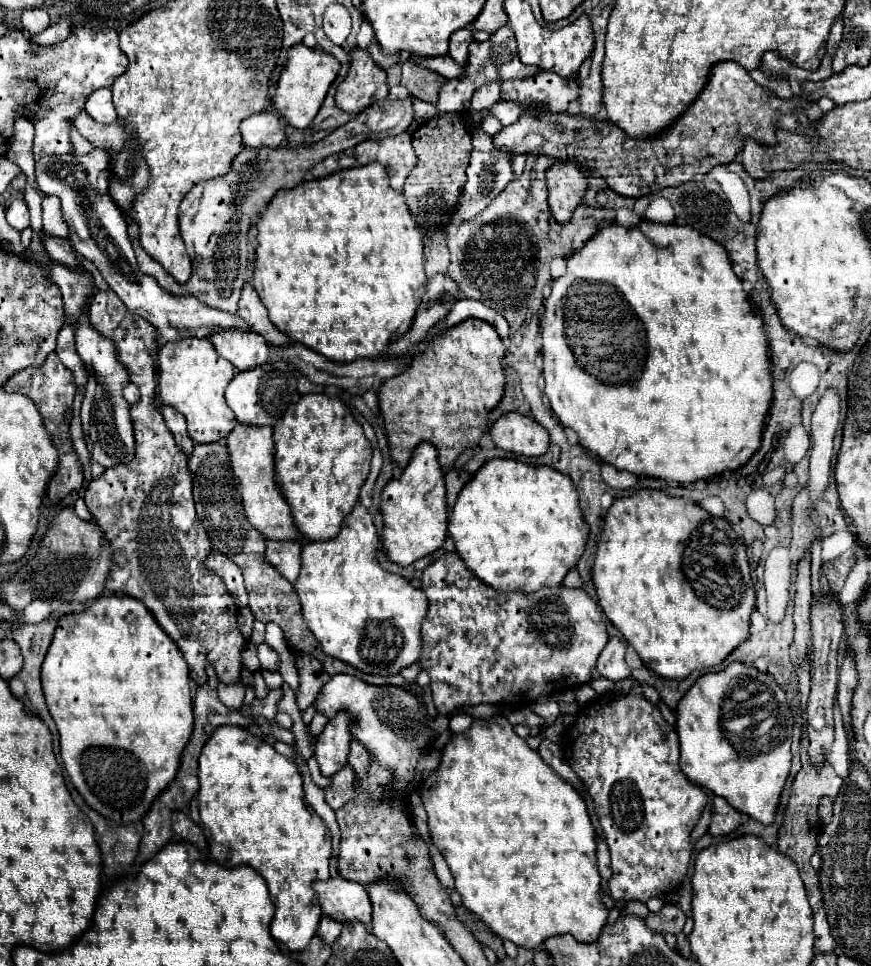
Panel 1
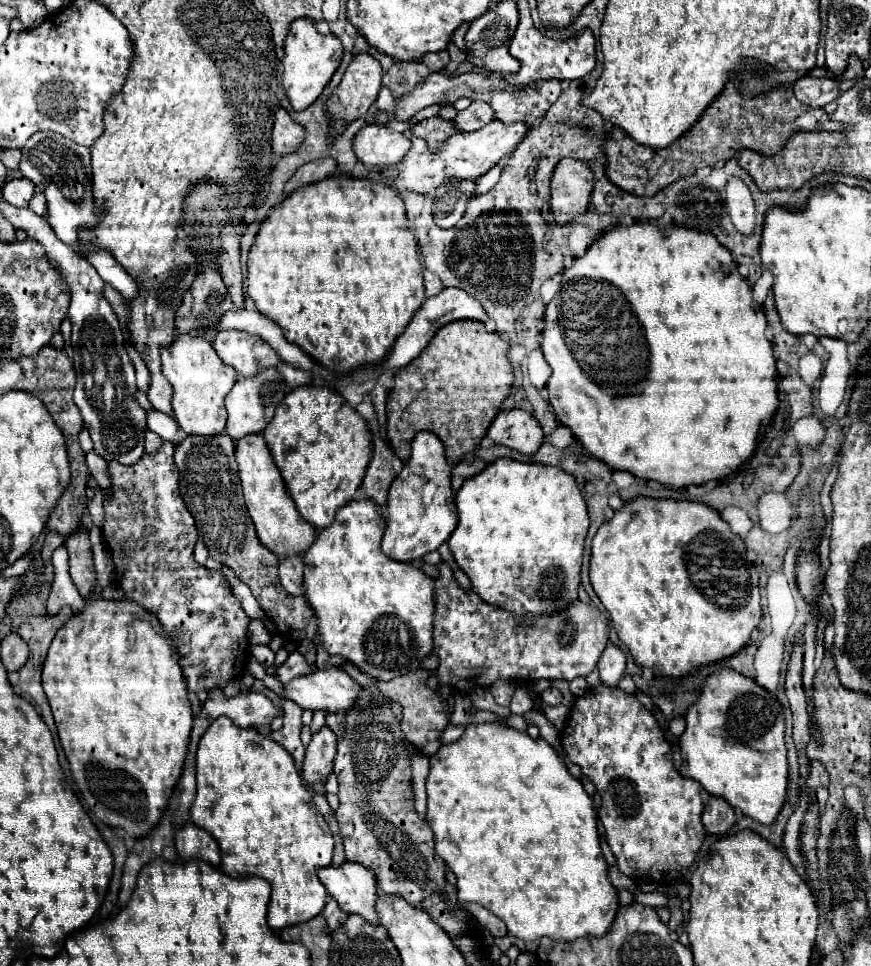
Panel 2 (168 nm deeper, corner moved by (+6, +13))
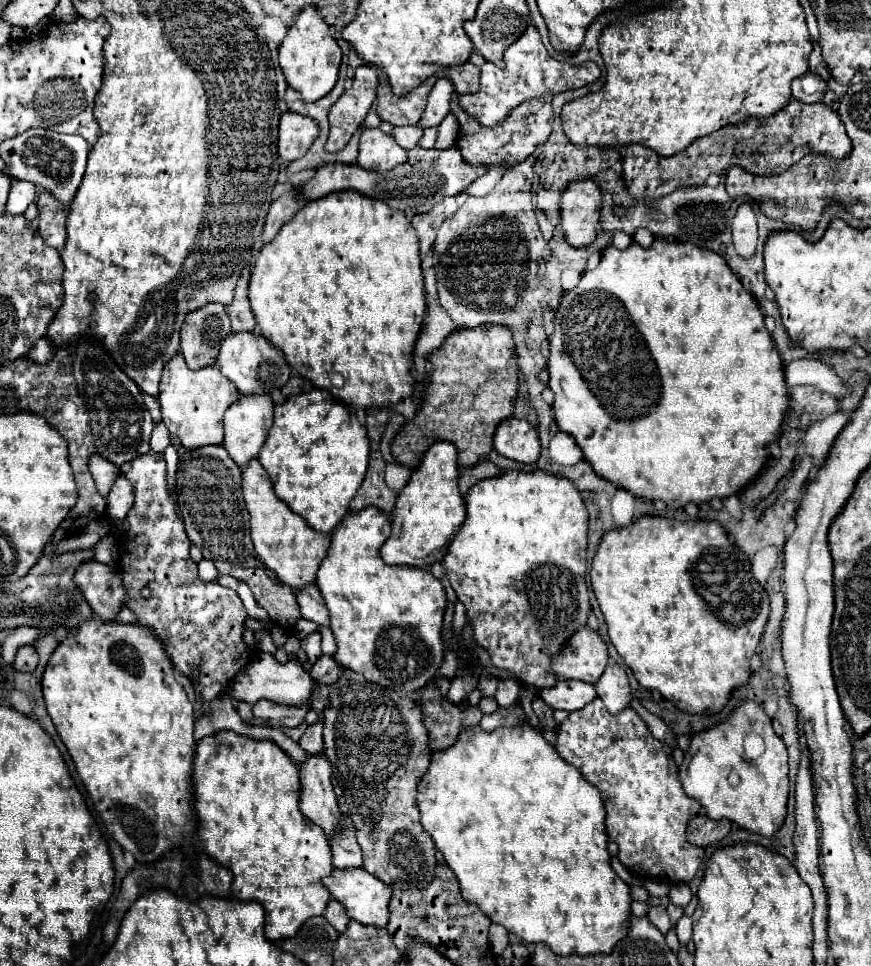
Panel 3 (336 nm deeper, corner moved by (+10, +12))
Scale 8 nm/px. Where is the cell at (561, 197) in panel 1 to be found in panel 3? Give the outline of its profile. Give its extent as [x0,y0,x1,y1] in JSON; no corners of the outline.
[561,181,601,247]

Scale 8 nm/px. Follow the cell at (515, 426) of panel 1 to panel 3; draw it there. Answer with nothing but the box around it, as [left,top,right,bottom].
[493,417,541,463]

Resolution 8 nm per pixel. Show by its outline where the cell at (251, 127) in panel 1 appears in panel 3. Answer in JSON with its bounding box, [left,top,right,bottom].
[279,113,319,161]

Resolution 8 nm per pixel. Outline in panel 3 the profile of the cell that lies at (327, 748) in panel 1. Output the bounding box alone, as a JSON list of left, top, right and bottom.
[299,755,343,839]

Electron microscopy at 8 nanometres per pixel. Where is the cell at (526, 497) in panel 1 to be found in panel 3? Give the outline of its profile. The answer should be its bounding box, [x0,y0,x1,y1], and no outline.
[443,471,591,691]

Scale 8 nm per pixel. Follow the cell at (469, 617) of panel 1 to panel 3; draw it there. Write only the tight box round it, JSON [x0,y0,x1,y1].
[553,627,609,683]

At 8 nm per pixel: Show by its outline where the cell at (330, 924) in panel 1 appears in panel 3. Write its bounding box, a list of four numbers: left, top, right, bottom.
[325,899,349,933]

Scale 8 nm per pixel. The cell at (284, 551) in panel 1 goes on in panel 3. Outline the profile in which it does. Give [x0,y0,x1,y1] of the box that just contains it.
[297,585,329,627]

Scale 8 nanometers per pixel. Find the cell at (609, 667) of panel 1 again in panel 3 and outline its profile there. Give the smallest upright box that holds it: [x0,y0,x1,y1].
[595,663,631,713]

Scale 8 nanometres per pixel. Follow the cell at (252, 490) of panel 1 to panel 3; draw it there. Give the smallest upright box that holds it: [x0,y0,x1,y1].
[243,459,331,591]

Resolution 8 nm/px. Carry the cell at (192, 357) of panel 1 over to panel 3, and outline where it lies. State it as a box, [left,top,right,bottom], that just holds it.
[159,355,241,449]

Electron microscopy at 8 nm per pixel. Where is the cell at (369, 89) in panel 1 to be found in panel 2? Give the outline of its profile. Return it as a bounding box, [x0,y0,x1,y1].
[325,52,383,130]

